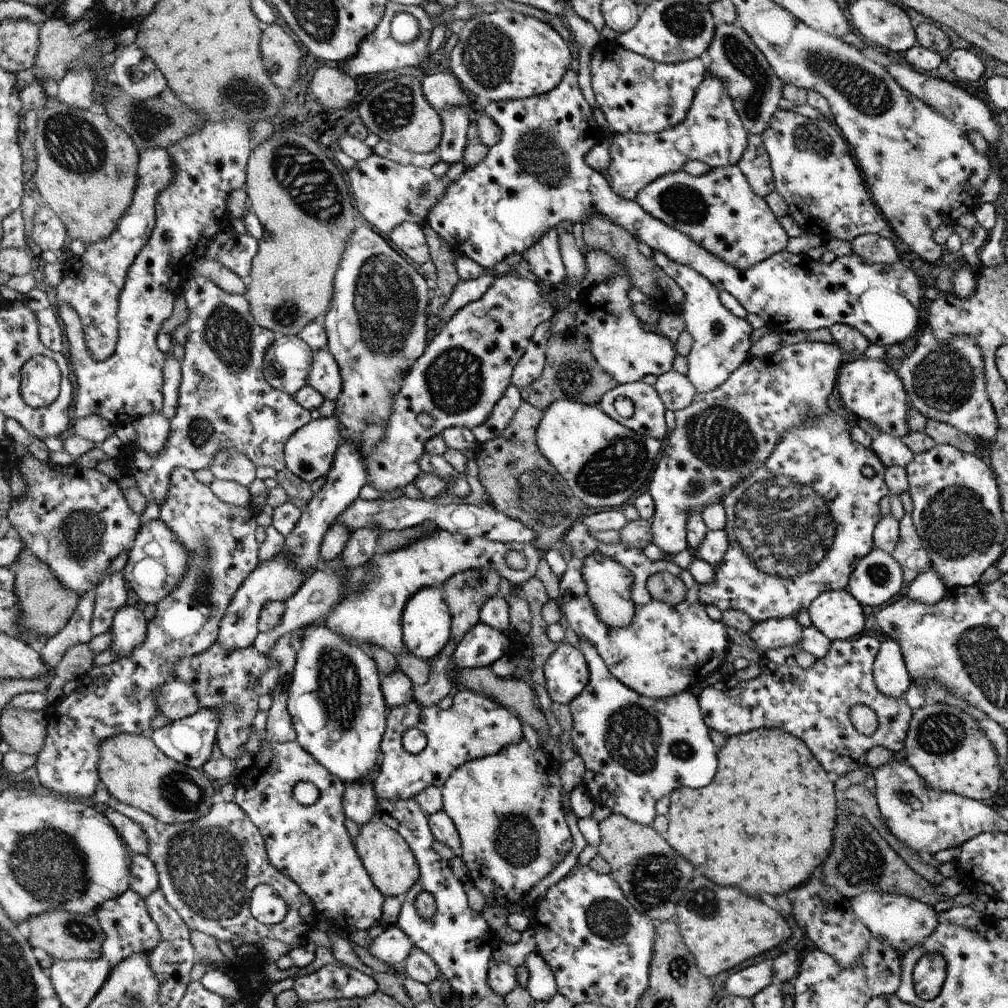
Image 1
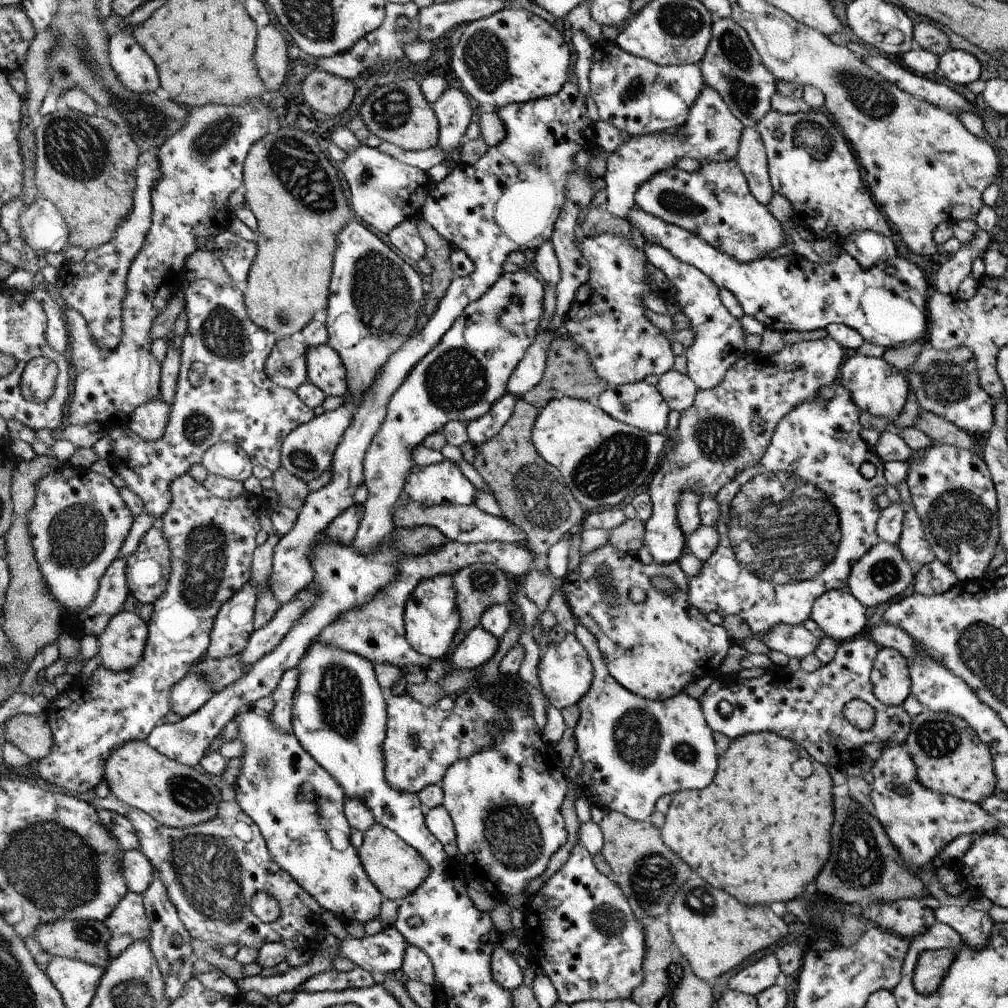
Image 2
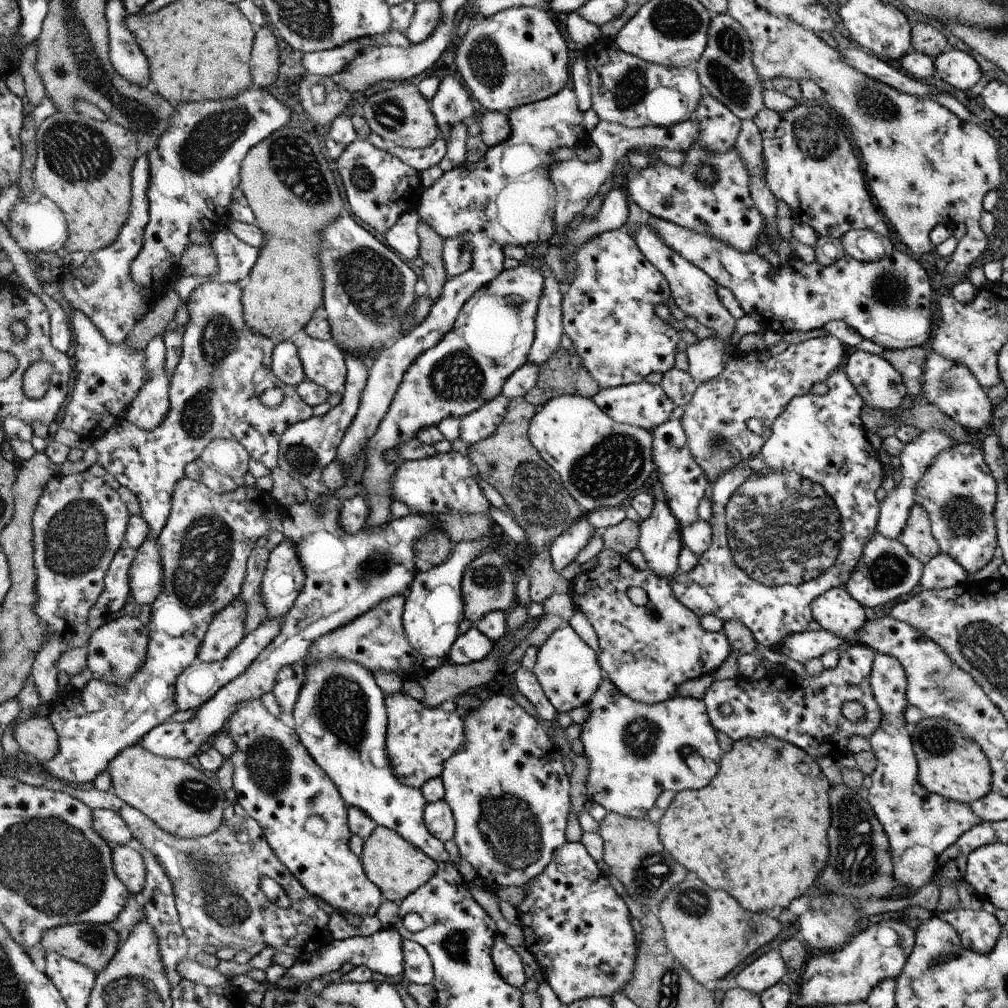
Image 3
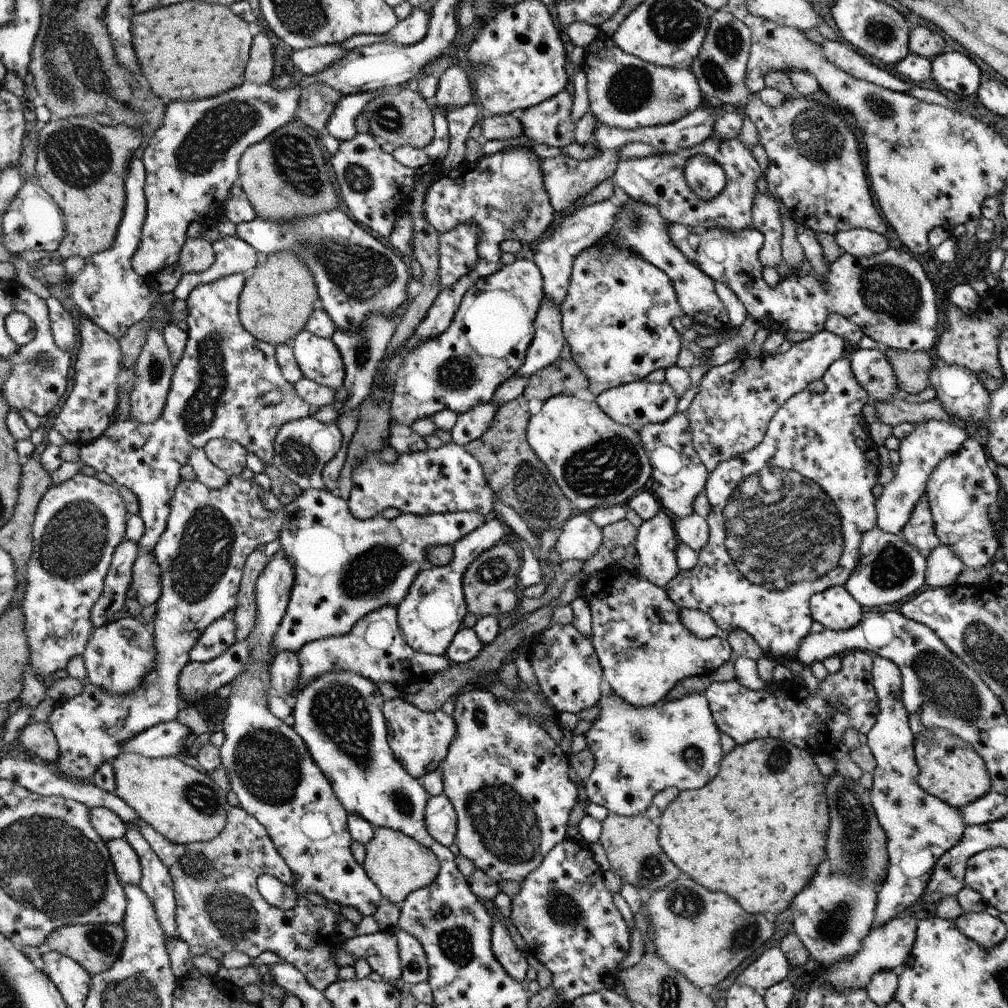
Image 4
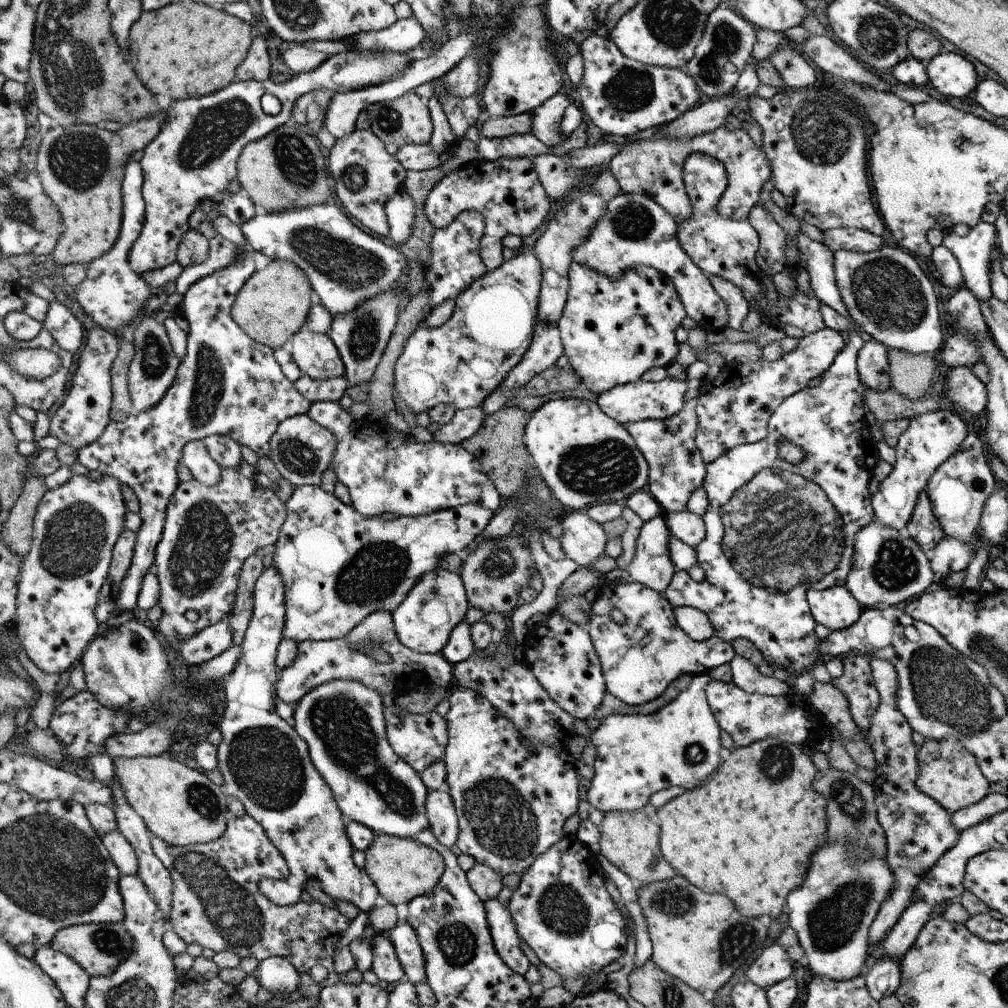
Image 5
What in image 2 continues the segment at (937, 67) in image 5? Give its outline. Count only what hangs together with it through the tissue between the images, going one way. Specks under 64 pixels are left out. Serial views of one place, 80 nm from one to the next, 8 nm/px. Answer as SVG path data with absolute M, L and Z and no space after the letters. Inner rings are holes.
M950 50L939 56L939 68L954 84L976 84L980 82L980 62L974 54L964 50Z

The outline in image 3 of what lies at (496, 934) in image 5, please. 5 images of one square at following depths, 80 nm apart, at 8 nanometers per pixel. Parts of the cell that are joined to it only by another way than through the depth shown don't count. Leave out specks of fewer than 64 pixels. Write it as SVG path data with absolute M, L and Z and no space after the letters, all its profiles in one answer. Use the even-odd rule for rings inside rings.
M502 936L496 938L491 956L498 972L509 985L516 988L524 985L527 979L524 973L525 964L522 963L520 956L514 951L512 946L504 941Z

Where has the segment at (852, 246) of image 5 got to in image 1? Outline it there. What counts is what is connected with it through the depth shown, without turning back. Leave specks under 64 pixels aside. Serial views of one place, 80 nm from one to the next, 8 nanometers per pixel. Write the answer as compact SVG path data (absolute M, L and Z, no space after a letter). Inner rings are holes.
M865 234L857 236L850 242L853 246L853 252L864 257L867 261L892 264L899 260L891 239Z

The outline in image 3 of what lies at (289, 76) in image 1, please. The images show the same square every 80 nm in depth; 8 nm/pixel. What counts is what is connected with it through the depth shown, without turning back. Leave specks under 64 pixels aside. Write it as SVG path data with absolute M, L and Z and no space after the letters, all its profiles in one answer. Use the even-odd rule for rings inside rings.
M264 25L260 29L260 36L256 36L256 52L252 52L253 86L267 89L276 80L278 66L280 66L278 38L272 34L270 26Z

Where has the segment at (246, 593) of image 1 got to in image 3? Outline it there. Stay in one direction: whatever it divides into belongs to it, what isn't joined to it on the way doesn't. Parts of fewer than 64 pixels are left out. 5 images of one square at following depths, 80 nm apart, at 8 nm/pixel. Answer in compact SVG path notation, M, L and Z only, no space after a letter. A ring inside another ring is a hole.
M238 596L234 602L216 614L204 637L198 660L202 663L215 663L228 657L245 639L246 612L247 608Z

